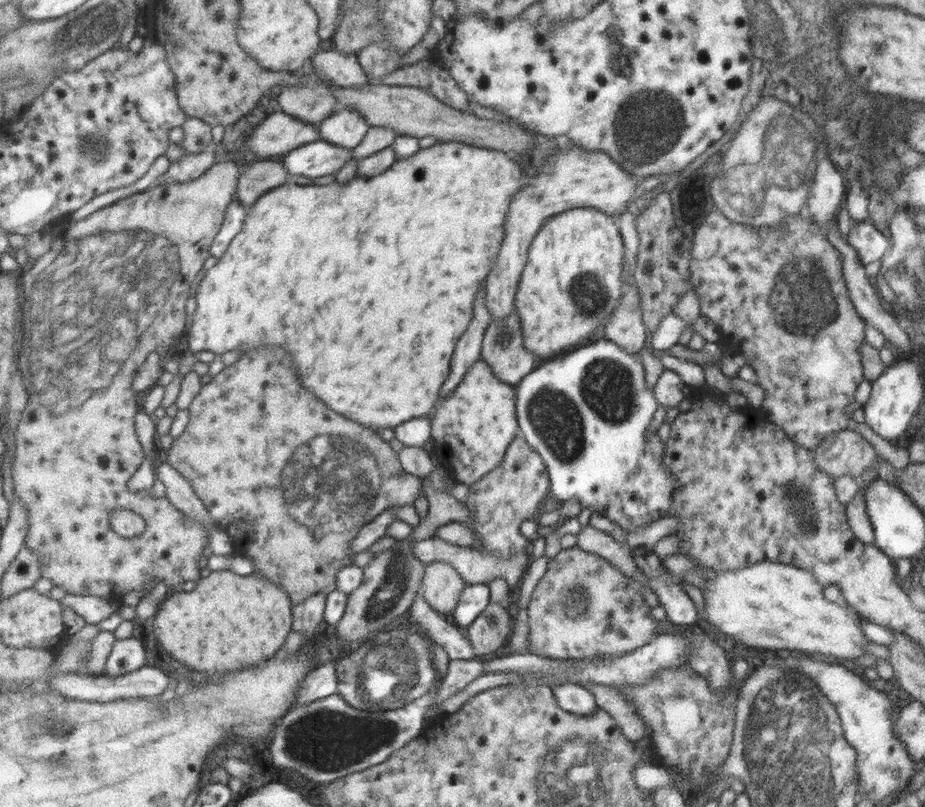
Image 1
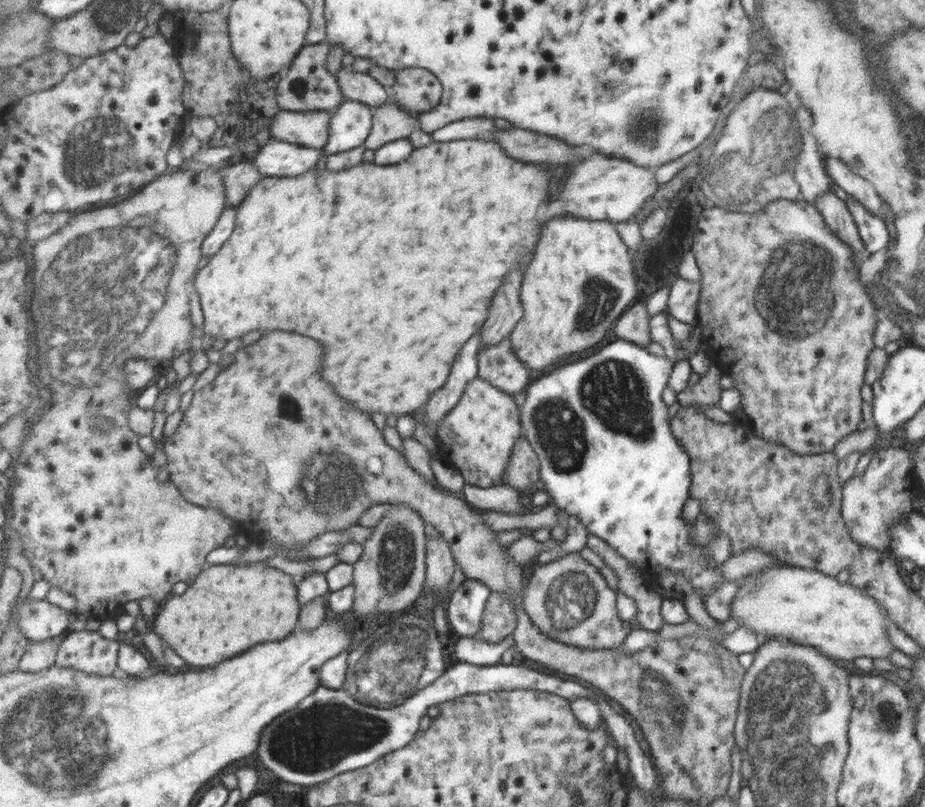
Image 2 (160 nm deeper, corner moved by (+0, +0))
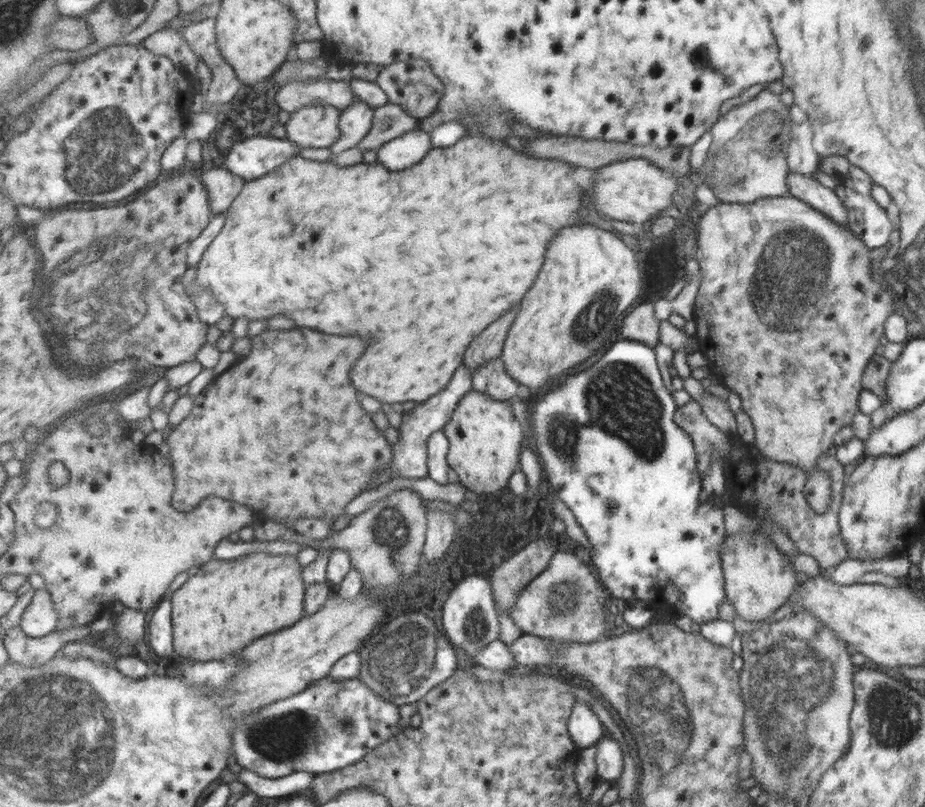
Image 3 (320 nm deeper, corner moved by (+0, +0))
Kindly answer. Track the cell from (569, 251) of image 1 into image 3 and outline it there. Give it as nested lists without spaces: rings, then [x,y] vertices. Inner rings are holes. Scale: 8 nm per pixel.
[[[594,224],[563,228],[551,242],[547,264],[543,266],[533,290],[529,290],[527,298],[523,298],[519,318],[507,336],[501,356],[506,369],[523,388],[529,386],[531,392],[543,392],[551,380],[571,372],[583,364],[593,354],[593,350],[599,350],[603,342],[611,342],[611,338],[615,338],[615,320],[635,302],[639,294],[641,280],[635,256],[615,236],[615,231],[610,232]]]

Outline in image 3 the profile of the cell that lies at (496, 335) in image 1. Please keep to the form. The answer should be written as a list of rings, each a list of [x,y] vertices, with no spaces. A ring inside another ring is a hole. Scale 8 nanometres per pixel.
[[[502,357],[494,358],[474,373],[474,390],[485,392],[495,400],[509,401],[523,390],[523,386],[506,369]]]

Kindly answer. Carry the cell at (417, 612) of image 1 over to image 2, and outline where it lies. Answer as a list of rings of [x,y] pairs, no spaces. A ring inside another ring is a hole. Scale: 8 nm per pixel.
[[[513,636],[499,644],[489,644],[482,638],[461,637],[455,644],[454,657],[459,662],[468,662],[477,666],[497,665],[502,660],[505,651],[516,646]]]

